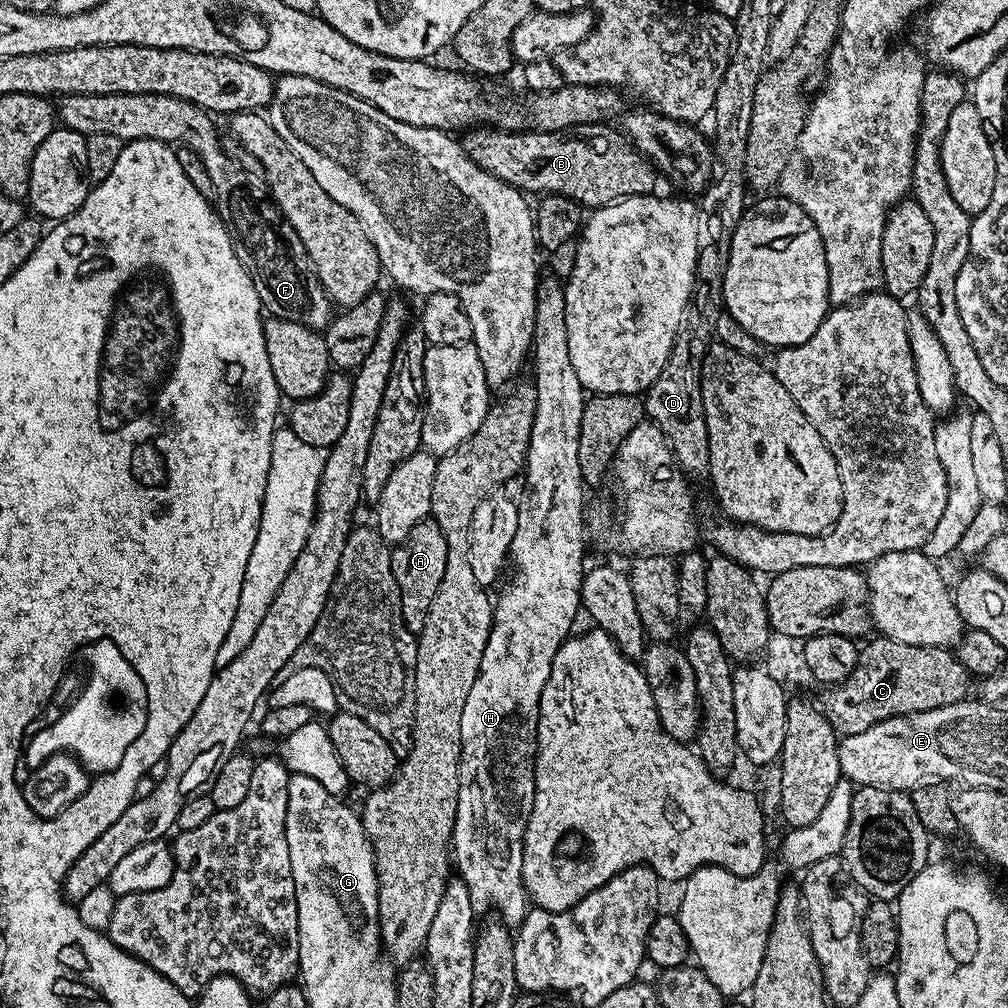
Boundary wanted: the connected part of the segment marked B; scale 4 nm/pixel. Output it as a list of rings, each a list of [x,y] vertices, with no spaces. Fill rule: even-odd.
[[[593,122],[579,125],[575,130],[558,132],[537,132],[535,130],[505,130],[499,126],[472,126],[463,133],[464,153],[482,170],[494,174],[502,182],[511,184],[525,194],[555,194],[568,196],[576,200],[585,209],[600,208],[604,204],[613,204],[622,196],[648,194],[658,181],[654,165],[644,156],[619,127],[611,128],[608,122]]]

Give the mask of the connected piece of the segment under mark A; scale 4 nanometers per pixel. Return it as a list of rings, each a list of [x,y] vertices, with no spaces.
[[[431,518],[418,522],[405,540],[392,548],[392,573],[398,582],[402,618],[413,634],[419,634],[426,626],[434,594],[438,594],[438,586],[444,581],[447,553],[446,534],[442,534],[442,526]]]

